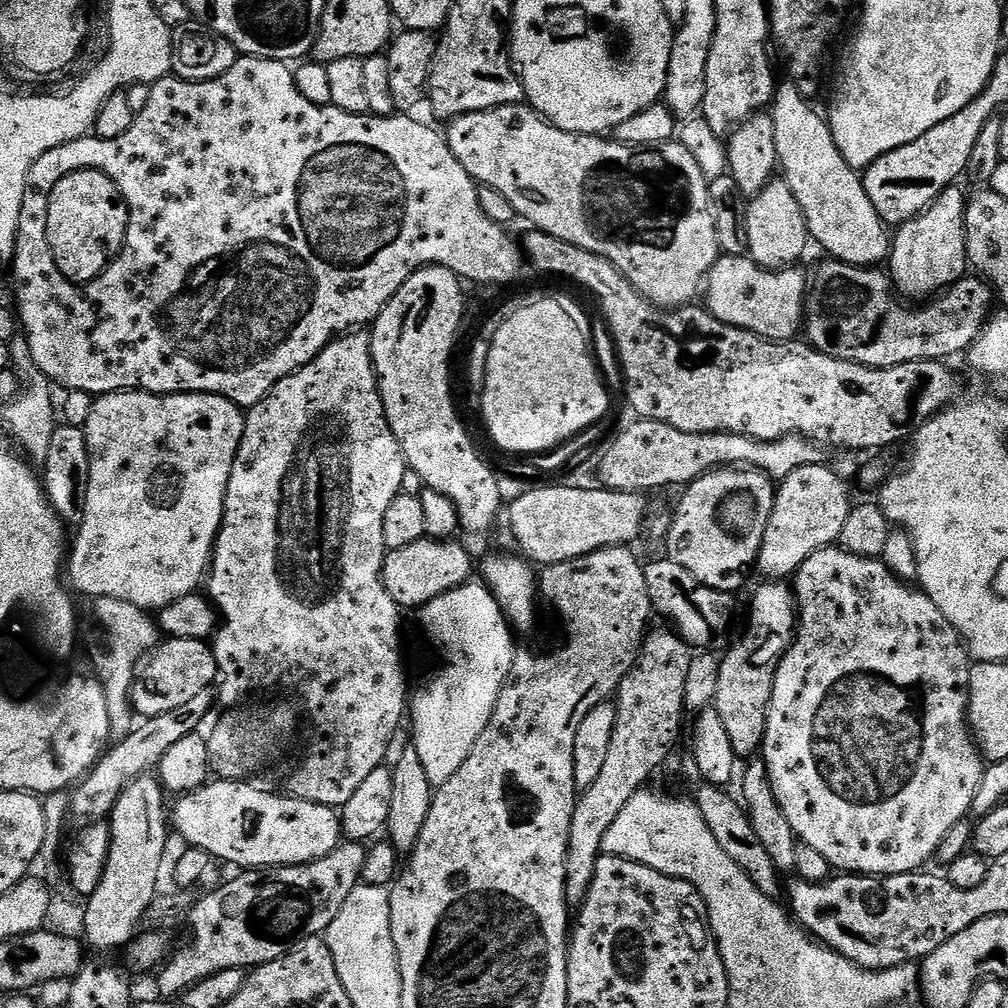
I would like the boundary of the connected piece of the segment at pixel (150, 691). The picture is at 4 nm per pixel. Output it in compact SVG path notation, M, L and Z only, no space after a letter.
M170 638L137 665L137 679L133 681L130 698L137 707L146 706L146 718L156 717L186 706L191 699L207 691L217 681L218 675L217 660L211 645L198 639Z

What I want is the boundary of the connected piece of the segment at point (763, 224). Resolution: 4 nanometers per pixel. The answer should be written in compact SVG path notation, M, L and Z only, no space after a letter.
M773 178L758 195L751 197L748 203L748 216L743 217L744 239L747 255L760 268L779 270L790 268L810 245L806 218L798 198L790 190L783 178Z

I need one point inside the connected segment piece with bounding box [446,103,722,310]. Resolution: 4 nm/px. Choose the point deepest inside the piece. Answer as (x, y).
(649, 211)

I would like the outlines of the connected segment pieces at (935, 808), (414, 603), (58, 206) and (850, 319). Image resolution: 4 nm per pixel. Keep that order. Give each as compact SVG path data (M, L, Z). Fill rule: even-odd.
M839 546L818 550L814 554L810 554L810 558L806 558L806 562L802 562L802 566L796 571L794 577L794 595L796 598L796 607L798 609L796 635L793 639L792 647L789 648L786 655L780 657L780 664L776 667L774 690L772 691L770 702L768 703L768 713L766 714L766 722L764 723L762 759L766 766L766 770L768 771L770 782L772 783L774 798L778 800L778 806L782 806L782 814L786 814L786 822L790 822L790 826L796 832L797 841L806 846L812 846L814 850L818 850L819 854L822 854L822 857L826 858L826 862L828 862L837 873L881 877L897 876L898 874L906 874L907 872L923 869L925 865L927 865L924 863L926 863L928 859L931 861L933 857L935 857L941 842L946 838L946 834L950 834L950 830L953 826L961 823L961 821L971 813L972 803L976 797L978 786L982 782L982 774L986 767L980 749L978 749L974 743L973 734L969 727L968 687L970 686L972 664L970 663L970 657L966 651L965 645L961 641L960 634L950 622L950 618L946 618L946 614L942 614L942 610L938 610L938 606L934 606L934 602L923 590L913 586L911 583L899 580L899 578L884 565L883 560L879 558L871 560L870 558L855 556L854 554L847 552L845 548Z
M425 538L410 546L393 548L384 557L384 585L401 609L419 610L434 598L446 594L450 590L469 583L472 572L472 560L468 552L456 542L445 542Z
M102 171L69 172L51 190L46 236L59 272L73 284L88 284L104 272L125 242L128 203L114 180Z
M831 258L825 261L816 273L811 273L802 328L806 333L807 343L822 354L839 360L864 364L868 368L902 366L906 362L918 362L919 360L944 362L949 359L947 356L956 356L959 352L960 355L967 353L977 338L984 333L984 328L994 312L992 285L972 274L965 275L964 279L958 281L957 284L951 284L935 298L919 306L909 306L894 291L891 279L885 273L884 276L880 273L879 267L856 268L853 264L843 264L840 260Z

